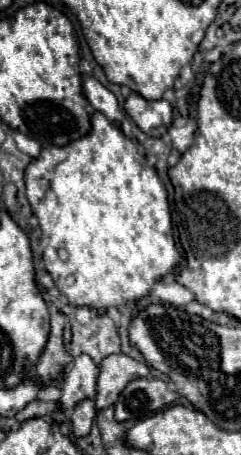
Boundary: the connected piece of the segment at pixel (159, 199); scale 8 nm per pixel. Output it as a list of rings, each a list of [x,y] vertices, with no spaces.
[[[94,113],[92,115],[92,131],[78,139],[72,141],[66,147],[46,147],[42,149],[40,157],[36,157],[28,169],[26,169],[26,197],[32,205],[34,215],[40,221],[40,229],[42,229],[42,247],[44,247],[44,267],[46,271],[52,275],[54,285],[60,289],[60,293],[68,299],[70,305],[74,307],[88,307],[88,309],[96,309],[96,311],[106,311],[108,307],[124,307],[128,303],[136,303],[140,297],[150,295],[152,285],[156,281],[160,281],[164,275],[172,273],[174,267],[180,263],[180,253],[176,249],[174,243],[174,235],[172,235],[172,219],[170,219],[170,205],[168,205],[168,191],[162,185],[158,173],[146,165],[146,155],[142,153],[142,149],[138,147],[136,139],[128,139],[120,127],[116,127],[112,121],[108,121],[102,113]]]

